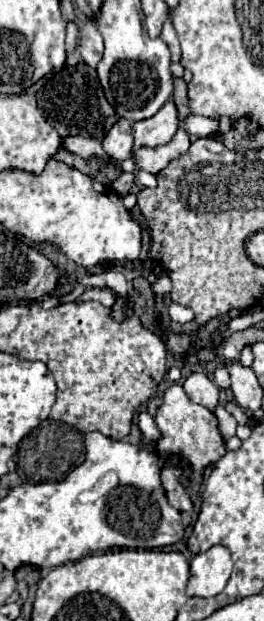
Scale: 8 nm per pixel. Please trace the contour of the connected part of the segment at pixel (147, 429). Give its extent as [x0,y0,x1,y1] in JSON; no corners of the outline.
[138,411,162,440]

